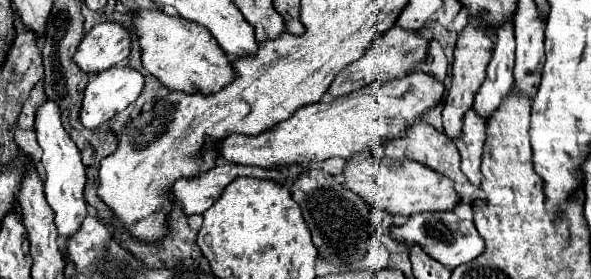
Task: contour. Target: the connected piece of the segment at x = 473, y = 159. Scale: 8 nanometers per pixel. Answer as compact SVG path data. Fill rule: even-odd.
M470 109L464 117L464 131L462 137L456 139L456 147L462 157L462 171L470 179L472 185L480 187L482 173L480 173L480 163L482 163L482 145L486 141L486 125L482 117Z

